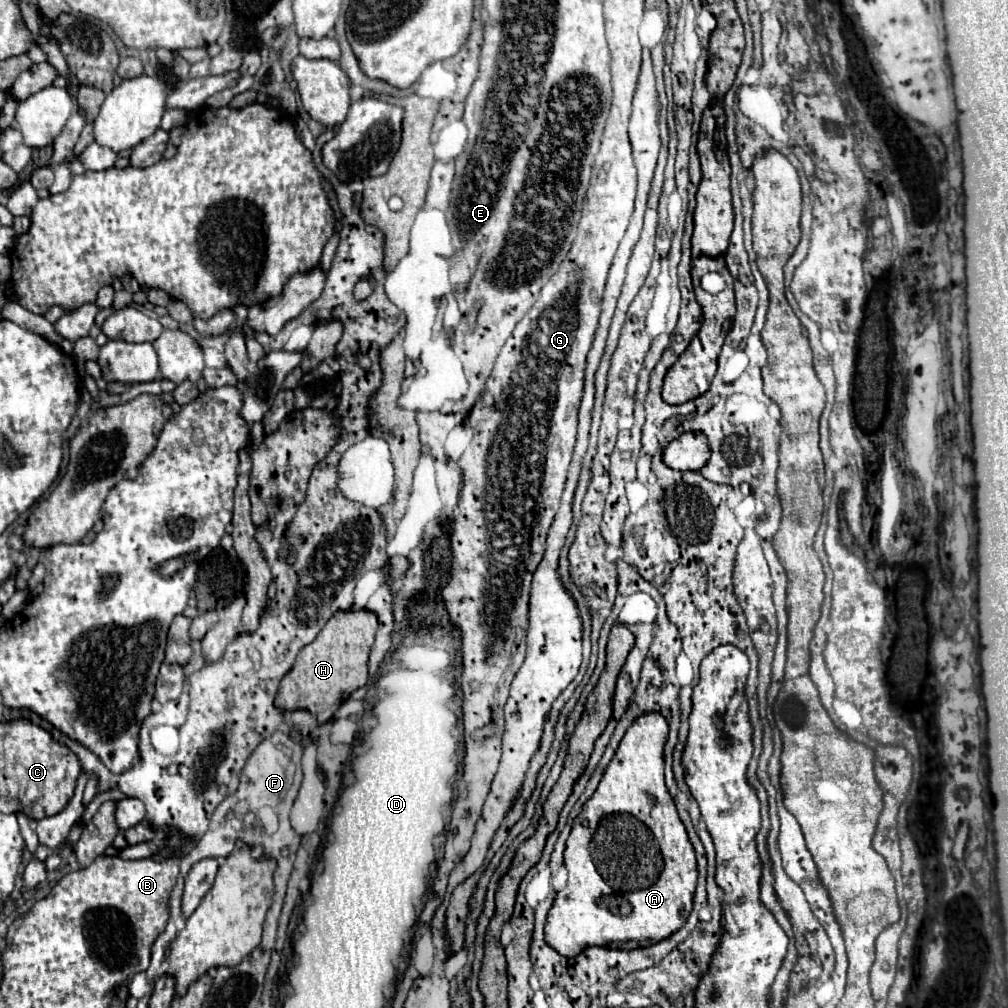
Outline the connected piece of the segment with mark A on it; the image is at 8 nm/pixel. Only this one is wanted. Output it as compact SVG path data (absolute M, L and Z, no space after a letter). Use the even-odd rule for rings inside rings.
M657 712L643 714L633 722L619 744L603 780L583 812L575 818L565 848L565 868L569 872L567 886L557 894L547 916L545 940L559 954L573 958L589 946L603 948L645 948L675 934L693 908L697 886L695 848L677 814L675 802L665 786L665 744L669 728L667 720Z

